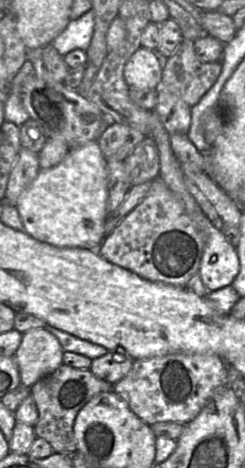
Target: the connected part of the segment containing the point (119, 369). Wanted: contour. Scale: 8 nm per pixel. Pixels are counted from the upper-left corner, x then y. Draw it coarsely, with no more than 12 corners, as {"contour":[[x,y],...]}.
{"contour":[[124,349],[93,359],[89,370],[116,384],[134,360]]}

